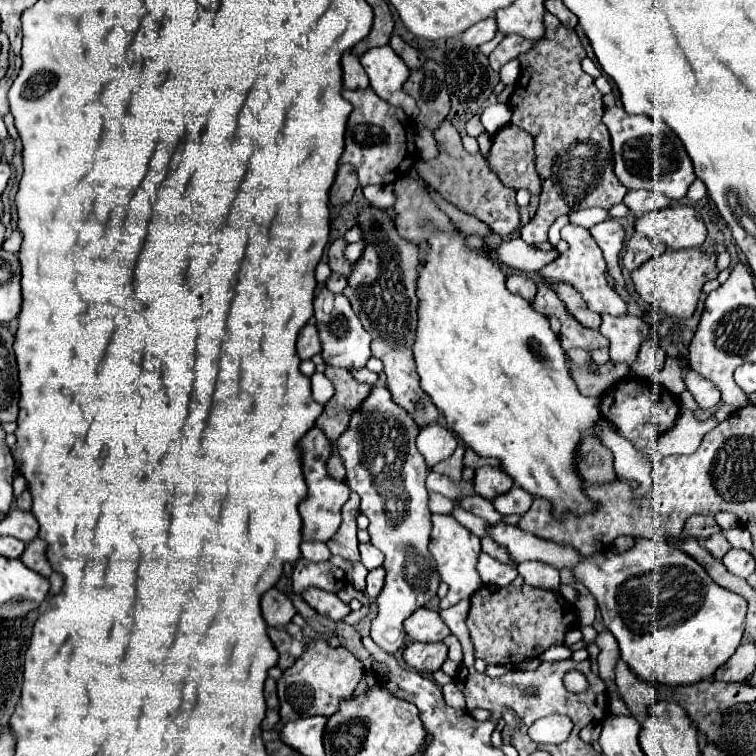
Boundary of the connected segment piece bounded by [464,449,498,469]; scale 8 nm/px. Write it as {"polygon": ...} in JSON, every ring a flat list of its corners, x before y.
{"polygon":[[466,449,466,457,464,457,464,467,470,467,470,469,478,469,478,467,486,467,486,465,490,465,490,467,498,467,498,461,496,459,482,459,482,457,478,457,472,449]]}

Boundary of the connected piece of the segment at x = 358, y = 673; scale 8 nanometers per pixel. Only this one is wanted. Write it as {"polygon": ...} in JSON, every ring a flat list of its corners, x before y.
{"polygon":[[324,639,312,641,306,653,284,671,278,679,278,697,280,697,280,717,282,723,312,717,312,715,334,715,340,709,340,701,352,697,356,685,364,675,364,665,348,649,332,649]]}

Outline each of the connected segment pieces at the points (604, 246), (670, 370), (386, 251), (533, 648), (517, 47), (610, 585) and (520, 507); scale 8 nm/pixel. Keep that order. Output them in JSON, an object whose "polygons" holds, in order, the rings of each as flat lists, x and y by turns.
{"polygons":[[[608,219,608,221,602,221,600,225,594,225,590,229,592,237,596,239,596,243,600,245,604,257,606,257,606,263,608,263,608,271,610,275,614,277,614,289,616,293,626,301,630,303,630,293,626,289,626,281,622,277,622,271,620,271,620,265,618,265,618,253,620,249,624,247,624,227,616,221,616,219]],[[668,359,668,361,666,361,664,369,660,371,660,383,662,383,668,391,672,391,674,395,678,395,678,393,682,393,682,391,686,389,686,385,684,385,684,381,682,381,680,365,678,365,676,359]],[[370,205,360,209,358,223,364,229,364,241,368,241,368,247,356,263,356,271,348,277,348,287,344,289,344,295,350,299,352,309,360,317,364,329,372,335,372,357,384,363,386,385,392,393,392,401,406,409,414,423,422,429,428,423,438,423,440,413,432,399,428,399,428,395,424,395,424,389,420,387,420,377,412,355,418,321,416,279,420,251,416,243,408,243,396,233,394,223,380,207]],[[520,577,510,585,482,585,470,597,466,627,474,645,474,657,492,665,518,663,538,657,552,645,564,643,564,633,576,625,576,609,558,591,532,589]],[[506,35,500,45,490,53,490,67,492,69,500,69,504,63,508,63,510,59,516,59,520,53,528,53,532,49,534,41,518,37,518,35]],[[496,523,490,529,490,535,496,543,504,545,518,563,524,559,538,559,556,569,562,569,564,565,572,567,574,575,596,597,598,607,602,611,604,625,618,641,620,659,644,683,678,687,678,685,694,685,698,681,710,679,714,671,730,659,730,655,736,651,736,647,744,637,742,625,746,619,748,603,740,595,718,587,718,583,714,583,708,577,708,573,704,571,704,567,700,567,700,563,696,563,696,559,692,559,688,553,680,549,666,547,666,541,654,543,650,539,636,539,636,545,622,555,614,555,608,551,608,553,596,553,582,559,576,551,572,551,572,547,538,539,530,533,520,531,514,525]],[[512,487,512,491,492,499,492,505,500,515,524,515,532,505,532,495,520,487]]]}

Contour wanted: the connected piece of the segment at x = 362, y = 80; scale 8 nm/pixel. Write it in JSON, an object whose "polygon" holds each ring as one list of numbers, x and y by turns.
{"polygon":[[344,53,340,63,342,63,342,71,344,71,342,81,344,81,346,89,366,89,370,85,368,75,362,69,358,57,354,57,352,53]]}

